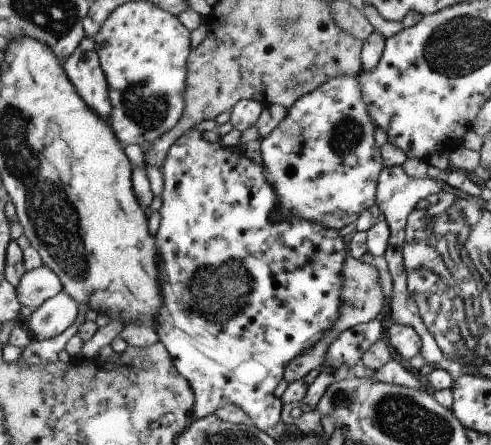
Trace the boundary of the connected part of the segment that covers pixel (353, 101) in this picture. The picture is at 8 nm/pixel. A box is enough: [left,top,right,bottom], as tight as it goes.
[260,74,384,229]

